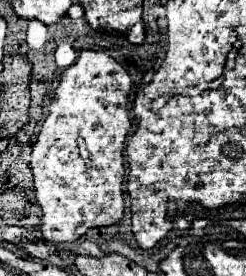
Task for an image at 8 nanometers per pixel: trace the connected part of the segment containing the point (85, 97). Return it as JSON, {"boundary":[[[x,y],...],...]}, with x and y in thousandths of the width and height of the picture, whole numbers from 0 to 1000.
{"boundary":[[[337,178],[321,185],[313,221],[289,243],[256,250],[240,315],[224,322],[207,359],[215,373],[199,388],[199,417],[167,453],[126,569],[150,728],[175,757],[167,837],[191,873],[305,873],[329,851],[346,851],[362,822],[459,815],[500,786],[500,540],[508,489],[533,460],[533,431],[516,409],[524,337],[524,264],[500,236],[484,236],[459,207],[443,207],[419,185]]]}

